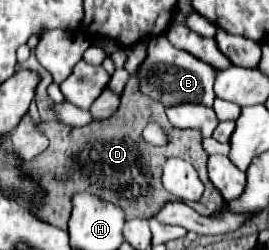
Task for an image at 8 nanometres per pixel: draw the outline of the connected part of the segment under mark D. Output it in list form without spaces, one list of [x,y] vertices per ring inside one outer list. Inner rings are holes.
[[[136,76],[128,80],[120,98],[120,108],[116,110],[116,114],[112,114],[112,118],[100,122],[94,120],[82,128],[70,128],[60,122],[40,122],[38,130],[48,136],[50,146],[34,160],[22,160],[20,172],[32,174],[32,178],[36,178],[36,182],[40,182],[44,190],[48,190],[48,202],[44,202],[44,214],[40,214],[40,220],[62,230],[66,230],[66,222],[70,218],[72,196],[74,192],[82,190],[120,206],[126,220],[152,218],[152,214],[156,214],[166,202],[172,200],[172,196],[164,190],[160,182],[162,164],[172,156],[190,162],[196,168],[200,180],[204,182],[202,198],[190,204],[198,214],[208,216],[220,208],[220,202],[224,202],[224,198],[220,198],[220,192],[212,186],[206,174],[208,154],[202,150],[200,144],[202,134],[198,130],[178,130],[168,126],[164,106],[140,94]],[[148,122],[156,122],[162,126],[168,136],[168,142],[164,146],[152,146],[142,138],[142,128]]]

